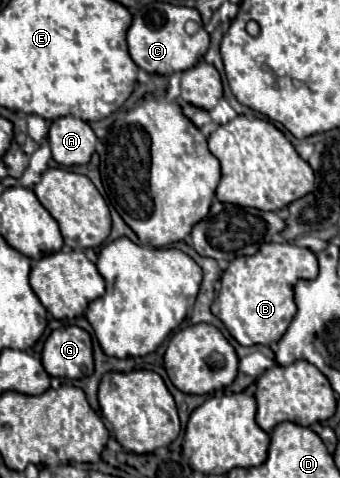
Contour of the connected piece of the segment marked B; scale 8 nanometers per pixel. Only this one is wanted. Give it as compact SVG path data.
M267 243L251 257L235 257L223 271L221 289L211 305L227 331L241 345L269 345L279 341L297 313L293 285L299 279L315 279L319 275L317 257L313 251L291 243Z

